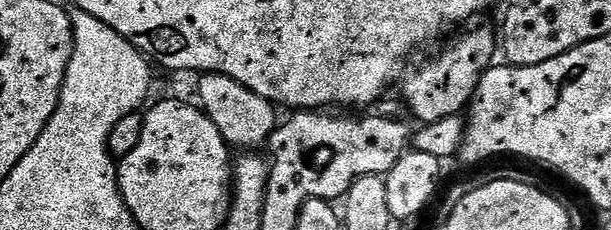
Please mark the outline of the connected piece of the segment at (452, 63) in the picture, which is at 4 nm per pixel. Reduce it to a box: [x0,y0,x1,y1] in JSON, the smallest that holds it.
[404,28,499,125]

